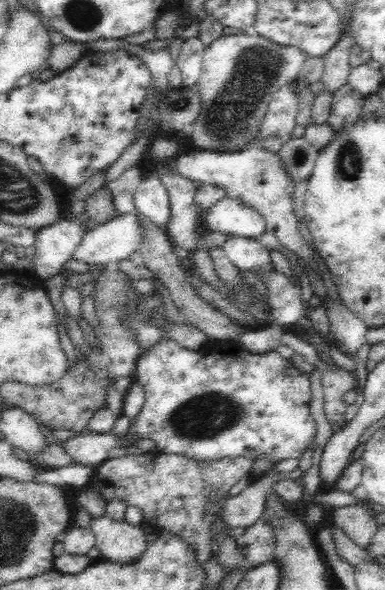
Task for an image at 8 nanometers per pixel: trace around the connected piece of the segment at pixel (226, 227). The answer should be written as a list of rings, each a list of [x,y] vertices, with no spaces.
[[[228,196],[207,208],[204,216],[208,231],[253,238],[267,231],[264,217],[256,209]]]

